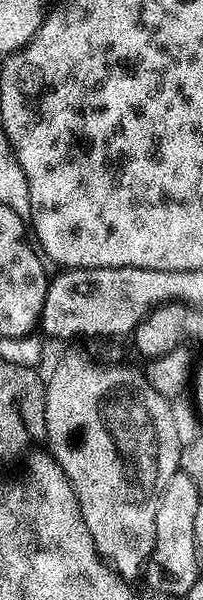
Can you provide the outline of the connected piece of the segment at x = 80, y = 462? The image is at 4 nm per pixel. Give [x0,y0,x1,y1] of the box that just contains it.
[44,362,182,580]

